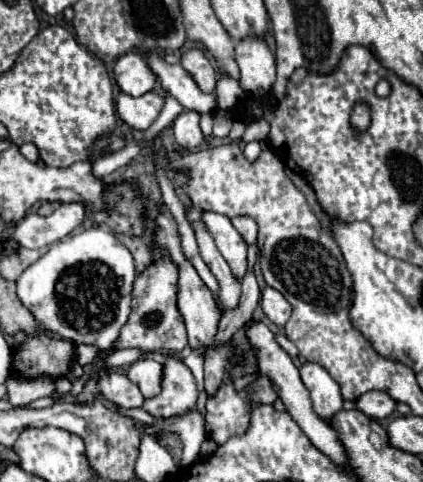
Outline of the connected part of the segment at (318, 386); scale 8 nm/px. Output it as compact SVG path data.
M305 362L301 366L301 380L307 386L315 412L331 422L331 418L343 408L343 398L339 392L337 382L329 376L327 370L323 370L319 364Z

